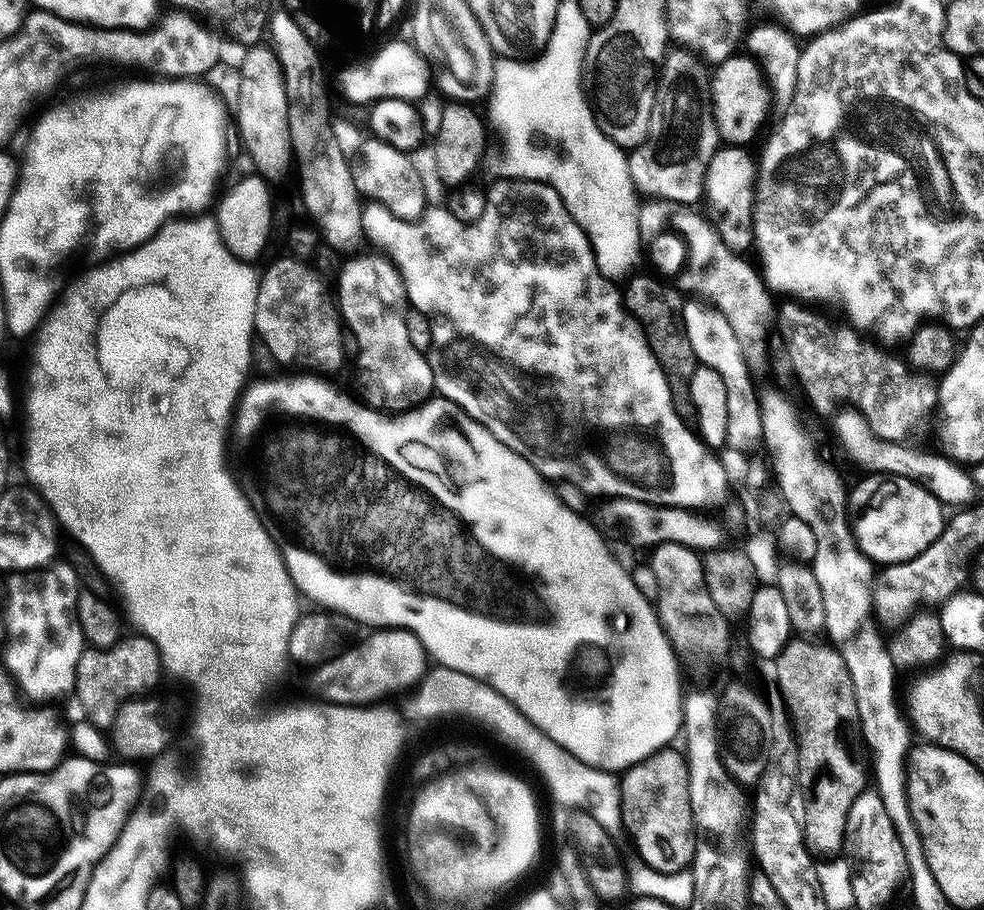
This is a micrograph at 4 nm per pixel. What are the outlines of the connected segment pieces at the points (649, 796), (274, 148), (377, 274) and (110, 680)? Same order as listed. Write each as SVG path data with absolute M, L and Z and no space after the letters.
M669 746L660 749L652 756L648 756L642 762L638 762L632 768L625 768L622 775L619 777L618 783L620 786L620 823L623 831L628 831L628 836L632 839L632 844L636 847L636 852L641 856L643 867L652 868L655 872L683 872L691 865L692 855L696 852L696 841L698 839L694 825L692 823L692 811L690 810L690 786L688 785L688 761L684 758L683 751L677 750L675 747Z
M252 46L244 56L244 65L240 68L240 85L236 88L236 128L240 131L240 140L252 159L255 175L261 176L268 182L280 180L294 168L292 139L288 129L288 100L280 67L273 51L266 46Z
M375 254L376 256L356 256L353 260L346 259L339 265L338 277L336 280L336 292L334 288L334 300L338 305L338 311L340 313L340 318L345 329L353 332L354 338L358 342L358 354L354 361L354 367L356 367L356 388L360 393L358 393L359 399L363 403L367 404L369 408L377 409L385 414L403 414L409 412L411 408L418 408L425 400L429 399L433 395L434 389L436 387L436 379L432 373L432 365L429 359L425 356L425 353L419 352L414 348L413 343L410 342L409 331L407 330L407 324L410 321L410 305L408 302L408 295L404 289L404 280L400 276L398 269L393 266L392 261L388 259L387 256L383 254Z
M143 634L125 635L109 648L85 647L78 658L74 697L83 715L101 730L111 729L118 710L127 700L143 697L162 677L160 652L153 640Z

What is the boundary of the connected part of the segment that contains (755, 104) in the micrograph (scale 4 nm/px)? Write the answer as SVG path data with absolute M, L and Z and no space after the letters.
M733 54L729 60L715 65L712 72L712 105L716 115L716 125L720 131L721 141L732 146L748 146L760 132L760 127L768 120L768 111L774 108L773 94L765 77L764 69L751 55Z

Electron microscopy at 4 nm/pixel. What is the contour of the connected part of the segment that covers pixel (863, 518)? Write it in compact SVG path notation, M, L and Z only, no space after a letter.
M864 474L848 492L848 515L856 545L880 566L901 564L914 558L942 534L946 508L930 490L905 476Z

